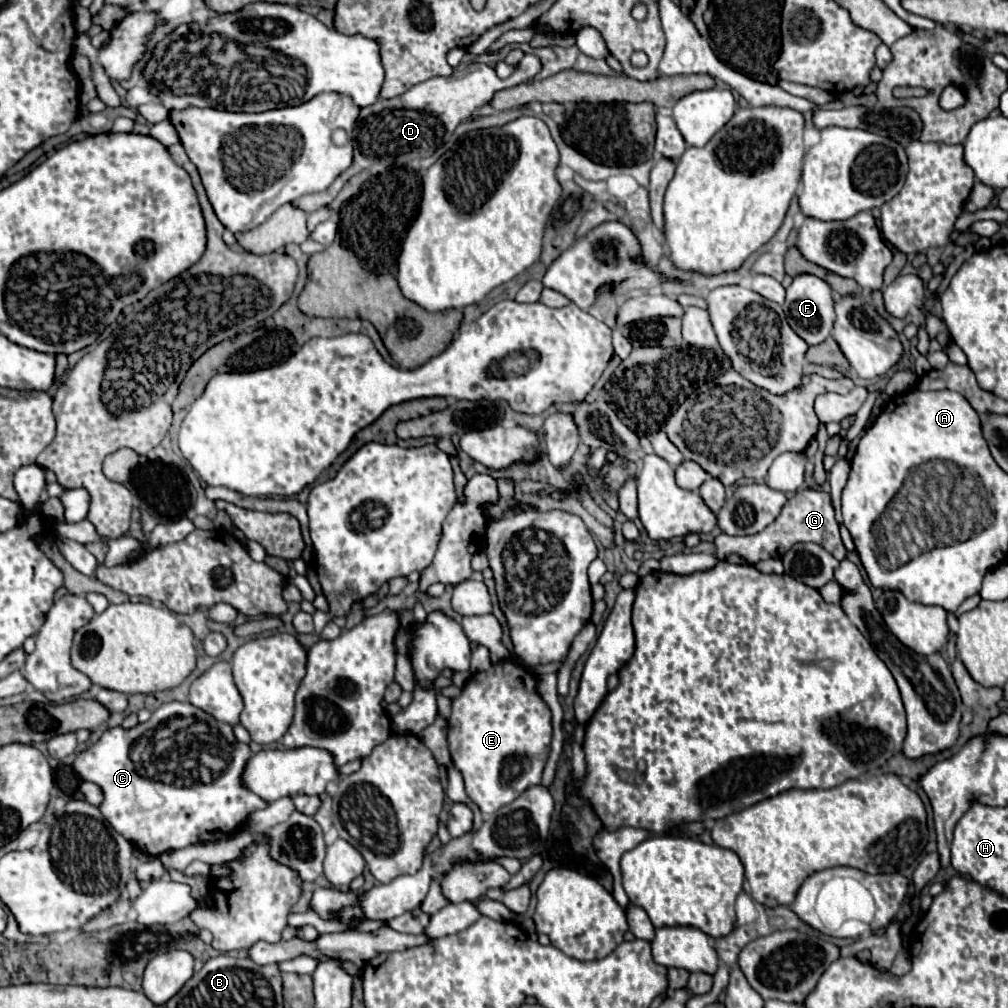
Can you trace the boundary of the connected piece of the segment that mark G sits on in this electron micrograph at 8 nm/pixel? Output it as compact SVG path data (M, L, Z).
M805 489L805 491L797 491L783 507L781 515L763 531L759 531L757 535L747 535L747 537L731 537L721 533L715 539L715 555L719 559L725 559L731 553L741 555L747 563L757 563L763 559L779 559L789 547L793 547L795 543L817 543L821 547L825 547L837 561L845 559L845 545L841 543L839 537L839 525L835 519L835 509L831 505L831 497L827 493L823 493L821 489Z

